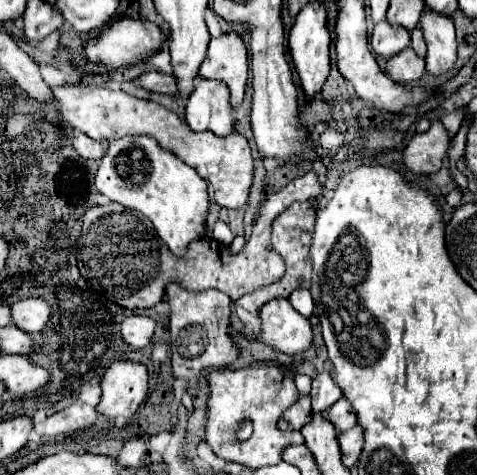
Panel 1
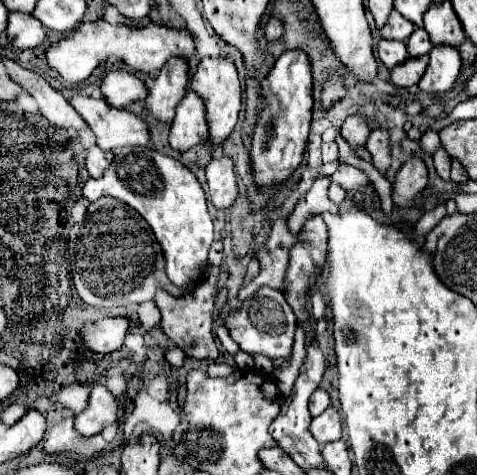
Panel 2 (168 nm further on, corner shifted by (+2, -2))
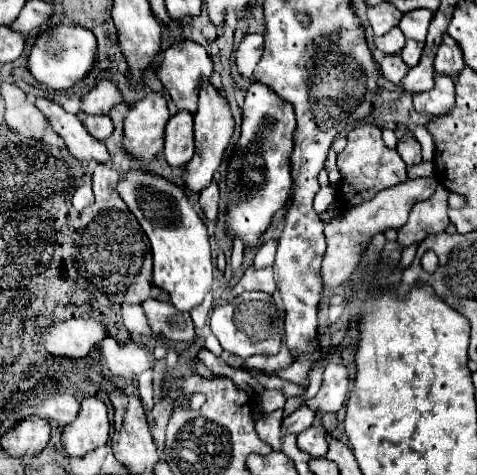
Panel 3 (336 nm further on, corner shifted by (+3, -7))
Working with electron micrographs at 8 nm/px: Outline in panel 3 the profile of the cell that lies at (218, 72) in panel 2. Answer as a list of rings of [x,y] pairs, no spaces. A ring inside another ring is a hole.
[[[206,82],[200,90],[200,102],[198,102],[198,112],[194,116],[194,156],[192,160],[186,164],[186,170],[182,174],[182,180],[184,184],[192,190],[192,192],[200,192],[204,190],[214,172],[218,170],[220,162],[222,162],[222,156],[224,156],[224,150],[232,138],[232,132],[234,132],[234,120],[232,120],[232,114],[230,114],[230,106],[228,106],[228,100],[224,98],[222,92],[214,90],[214,86],[210,82]]]

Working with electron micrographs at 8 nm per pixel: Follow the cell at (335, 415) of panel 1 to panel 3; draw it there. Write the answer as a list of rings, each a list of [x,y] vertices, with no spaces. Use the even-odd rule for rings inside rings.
[[[312,426],[312,428],[304,430],[298,436],[298,448],[308,452],[308,456],[312,456],[312,458],[322,458],[328,450],[324,426]]]

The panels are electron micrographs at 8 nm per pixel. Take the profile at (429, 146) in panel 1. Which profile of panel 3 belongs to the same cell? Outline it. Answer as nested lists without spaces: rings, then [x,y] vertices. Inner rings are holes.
[[[418,178],[418,180],[406,180],[398,186],[386,188],[382,192],[378,192],[370,202],[364,202],[360,206],[348,208],[346,212],[342,212],[340,216],[332,218],[326,224],[326,242],[328,242],[328,250],[324,254],[322,260],[322,278],[324,278],[324,288],[338,288],[342,286],[356,270],[356,266],[360,264],[360,256],[364,246],[368,246],[368,242],[378,234],[378,232],[386,232],[390,228],[398,230],[400,226],[406,224],[408,220],[408,212],[410,208],[418,202],[418,200],[426,200],[430,198],[438,188],[438,182],[432,182],[430,178]]]

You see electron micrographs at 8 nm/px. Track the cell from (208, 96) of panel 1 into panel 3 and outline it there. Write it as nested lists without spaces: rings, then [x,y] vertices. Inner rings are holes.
[[[178,112],[166,124],[164,132],[164,156],[166,162],[176,168],[190,162],[194,154],[194,118],[190,112]]]

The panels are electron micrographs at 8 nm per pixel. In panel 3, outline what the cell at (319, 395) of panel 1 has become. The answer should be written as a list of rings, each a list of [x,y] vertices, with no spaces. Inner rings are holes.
[[[300,406],[292,416],[282,420],[282,430],[284,434],[300,434],[306,428],[310,428],[314,422],[314,412],[308,406]]]

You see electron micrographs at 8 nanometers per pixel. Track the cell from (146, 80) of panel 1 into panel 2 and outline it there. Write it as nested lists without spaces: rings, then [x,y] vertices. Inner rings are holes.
[[[127,71],[107,73],[107,77],[101,83],[101,91],[103,91],[103,97],[113,107],[125,107],[131,101],[143,101],[149,95],[147,85],[139,77]]]

